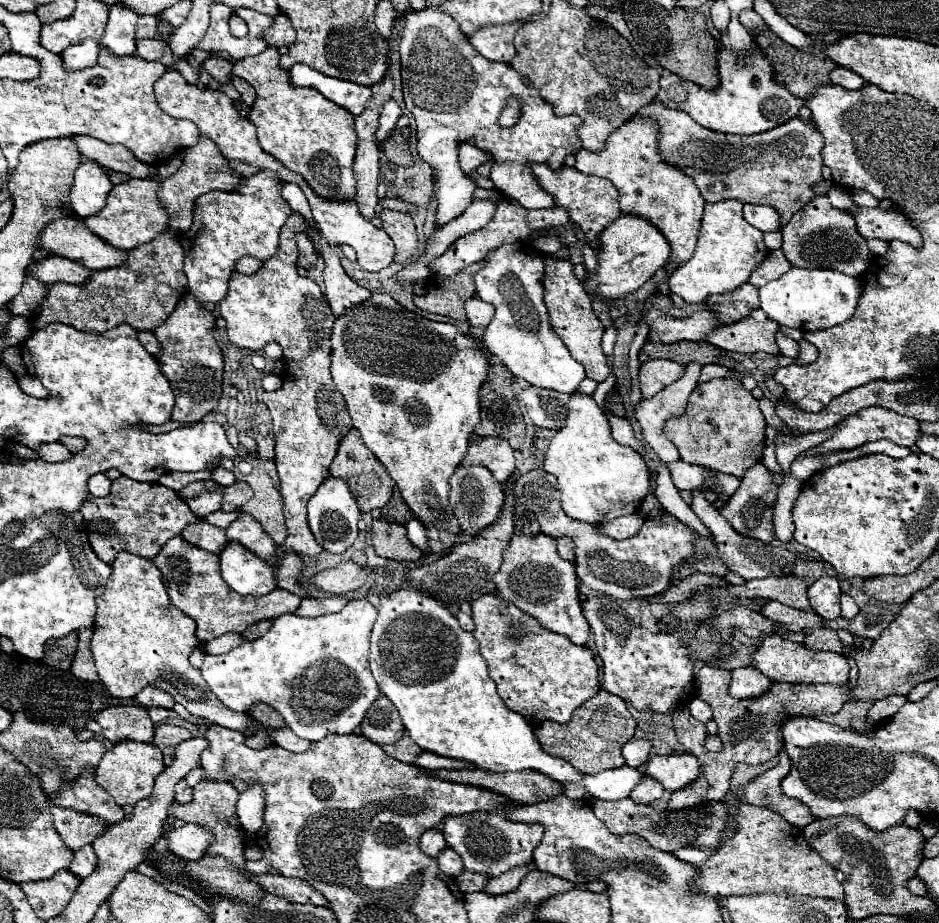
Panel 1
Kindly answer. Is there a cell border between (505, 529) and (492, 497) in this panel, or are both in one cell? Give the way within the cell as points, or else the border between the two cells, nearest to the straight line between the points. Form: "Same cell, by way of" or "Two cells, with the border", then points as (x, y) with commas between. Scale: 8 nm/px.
Two cells, with the border (476, 535), (488, 528), (488, 526), (493, 526), (494, 522), (500, 517), (500, 512), (502, 512), (505, 502), (506, 486)

